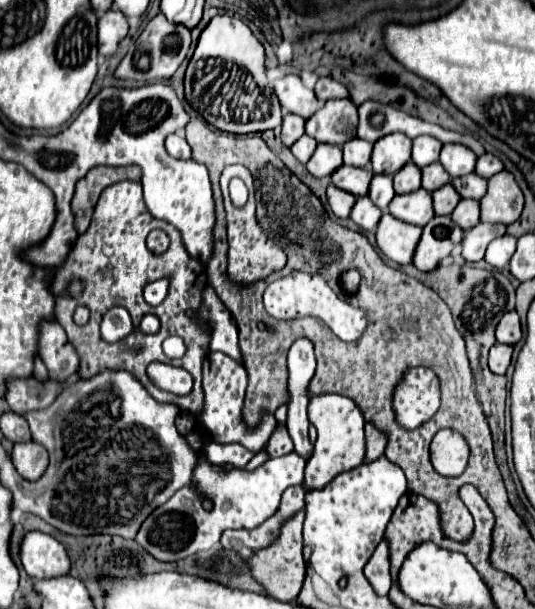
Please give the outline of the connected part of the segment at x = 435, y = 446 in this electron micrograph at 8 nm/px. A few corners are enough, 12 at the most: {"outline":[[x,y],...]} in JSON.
{"outline":[[454,430],[430,444],[438,474],[456,478],[468,462],[468,444]]}

